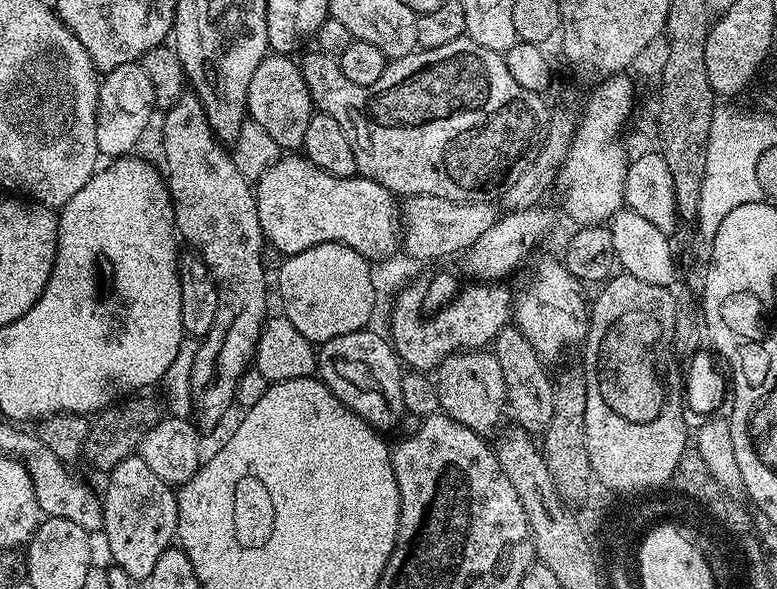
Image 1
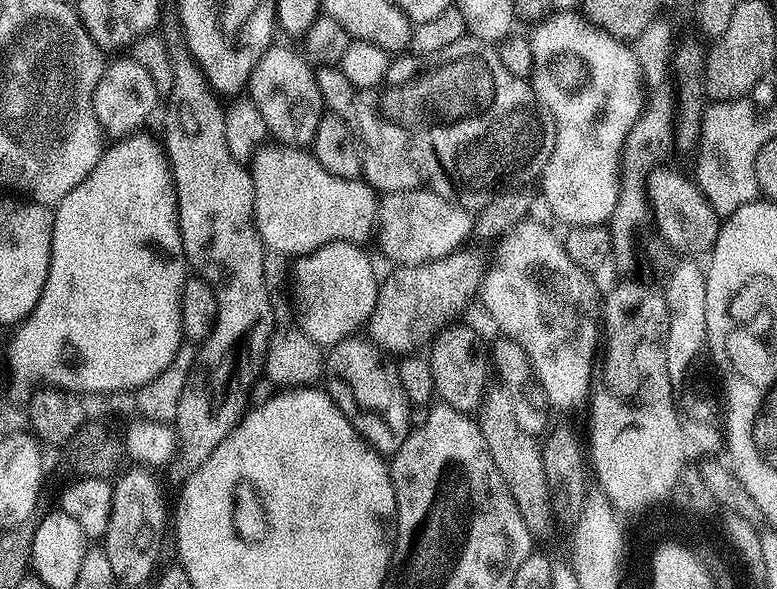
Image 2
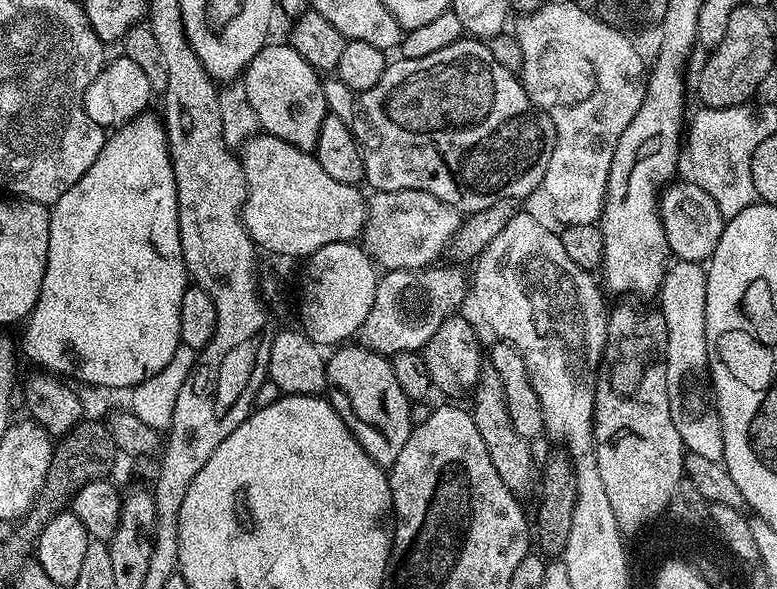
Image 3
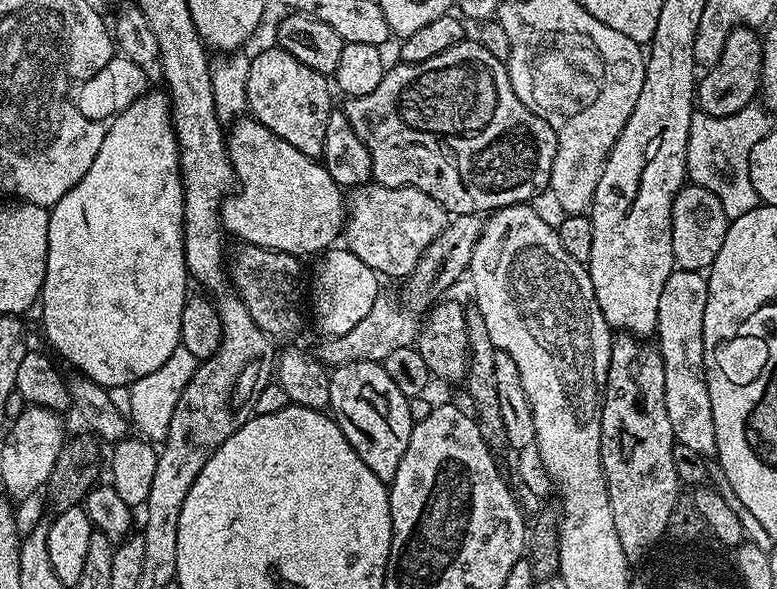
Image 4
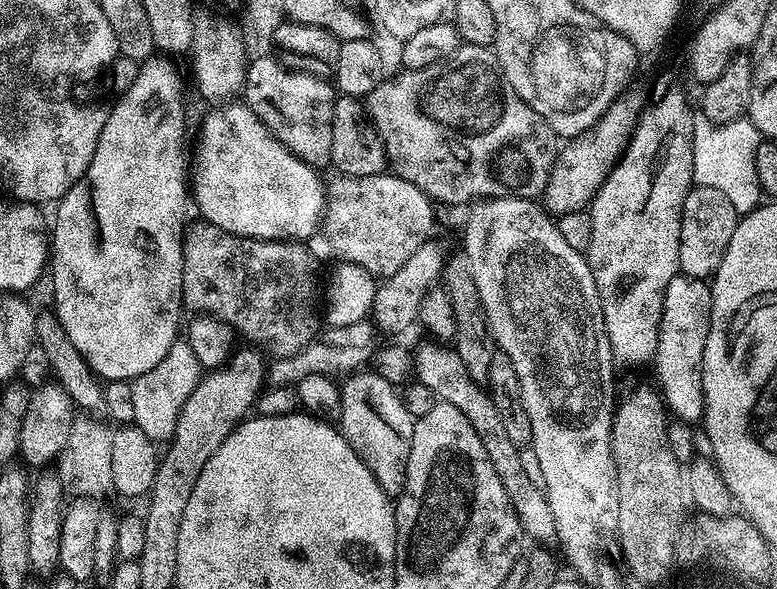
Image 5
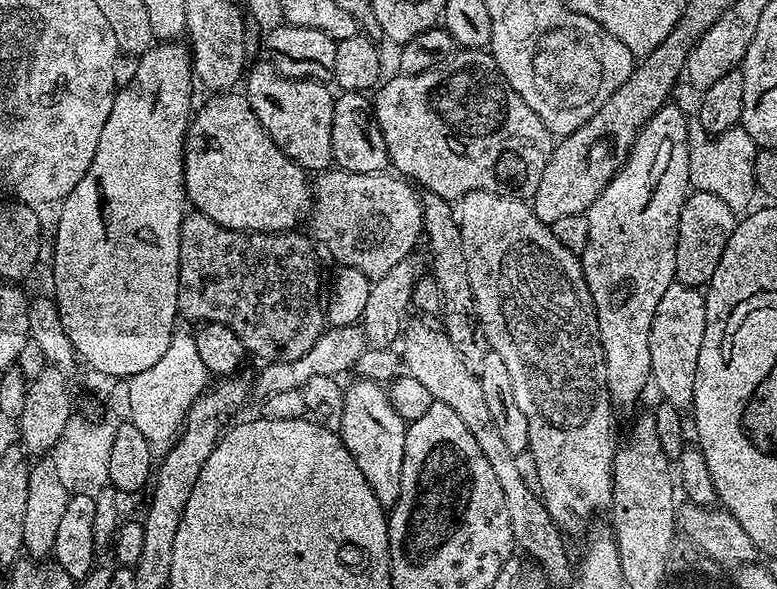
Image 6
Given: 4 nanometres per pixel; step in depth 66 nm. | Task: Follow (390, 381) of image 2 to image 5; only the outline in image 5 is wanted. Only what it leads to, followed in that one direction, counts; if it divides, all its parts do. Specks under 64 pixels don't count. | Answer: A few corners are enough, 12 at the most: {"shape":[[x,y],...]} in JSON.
{"shape":[[357,370],[338,431],[395,498],[415,419],[397,385]]}

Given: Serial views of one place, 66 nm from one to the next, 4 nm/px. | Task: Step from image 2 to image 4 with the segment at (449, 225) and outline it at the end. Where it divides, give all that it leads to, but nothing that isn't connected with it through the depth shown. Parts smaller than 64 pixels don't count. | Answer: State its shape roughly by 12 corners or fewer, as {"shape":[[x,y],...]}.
{"shape":[[351,189],[343,247],[411,276],[450,219],[430,194]]}

